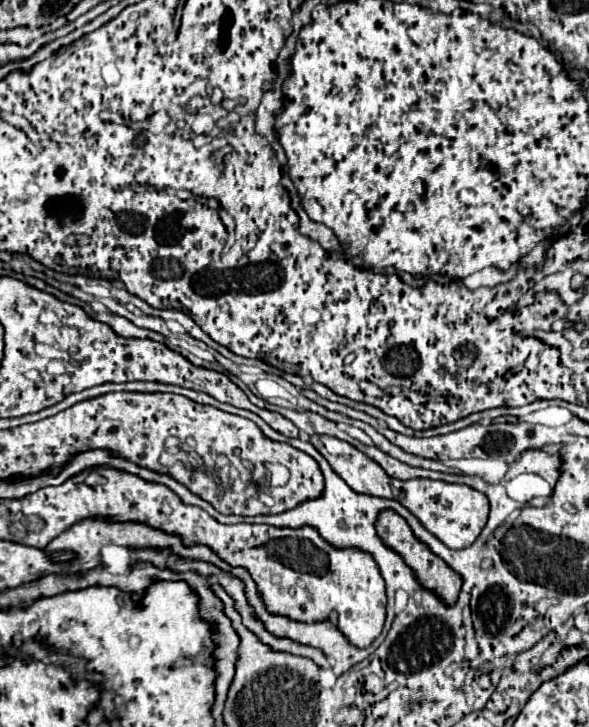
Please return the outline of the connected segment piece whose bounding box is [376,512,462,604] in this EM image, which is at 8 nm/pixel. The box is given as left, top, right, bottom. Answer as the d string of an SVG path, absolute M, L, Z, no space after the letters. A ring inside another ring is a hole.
M382 512L382 514L378 516L376 530L378 530L378 536L382 536L384 544L390 546L392 550L396 550L396 552L406 560L406 564L416 572L418 582L420 582L424 588L430 588L430 590L438 592L438 596L442 596L442 602L444 602L444 604L454 604L454 600L458 598L458 588L460 588L460 584L462 584L460 576L458 576L454 570L446 568L446 564L444 564L438 556L434 556L422 542L418 542L418 540L414 538L414 534L410 532L410 526L406 524L406 520L402 520L396 512Z

